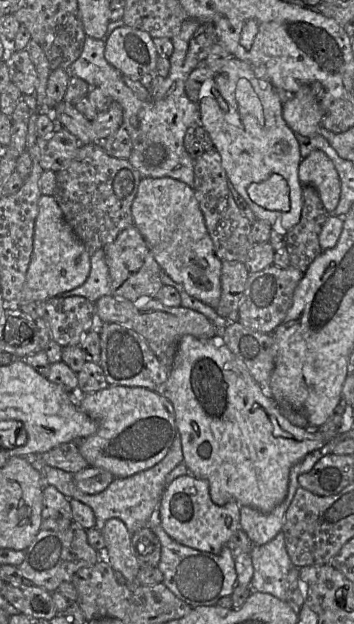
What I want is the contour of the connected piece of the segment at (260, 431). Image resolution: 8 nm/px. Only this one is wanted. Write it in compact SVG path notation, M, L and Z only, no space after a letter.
M192 335L183 336L177 347L173 366L169 370L165 397L172 403L175 411L175 421L181 437L183 463L194 477L206 480L209 484L212 501L222 506L230 501L236 501L240 506L252 507L260 512L269 513L274 510L287 496L290 469L300 462L307 454L324 446L330 439L317 429L304 429L293 425L281 412L281 408L269 397L265 389L255 381L244 363L235 356L226 345L215 346L211 340L199 339Z

